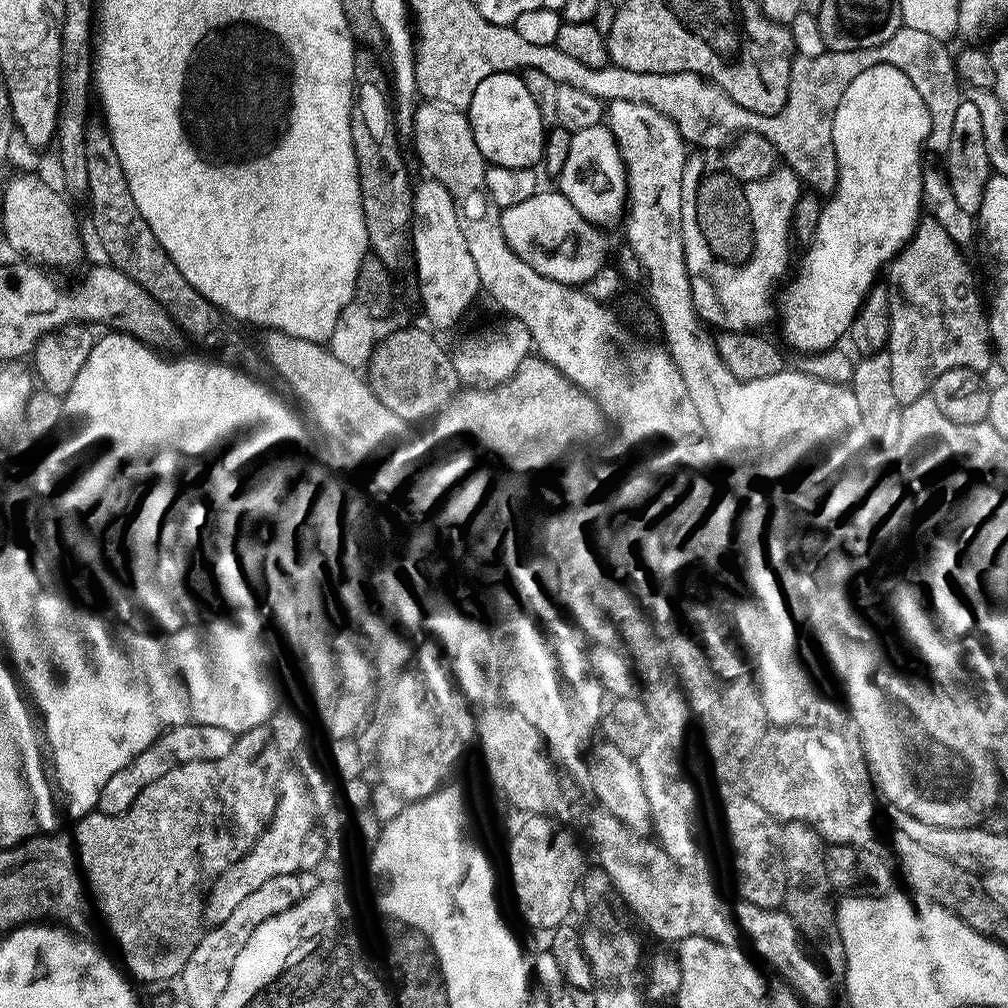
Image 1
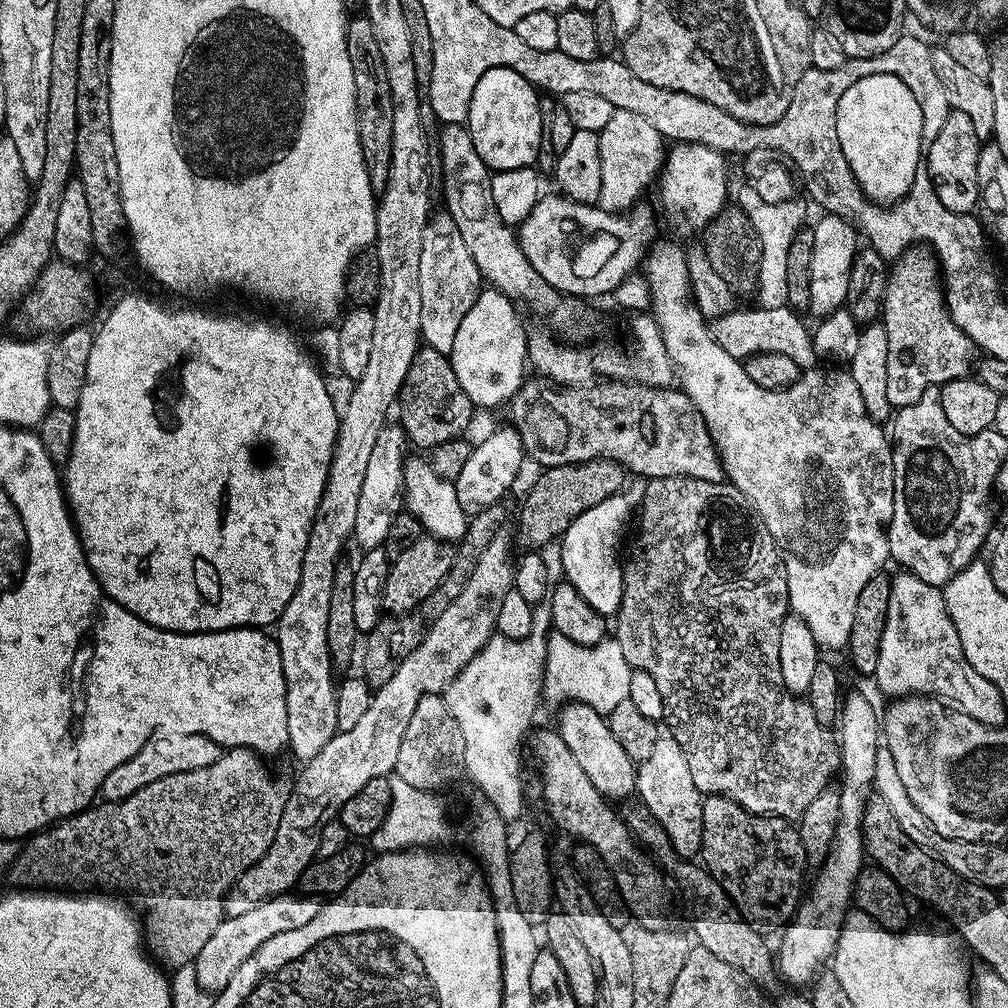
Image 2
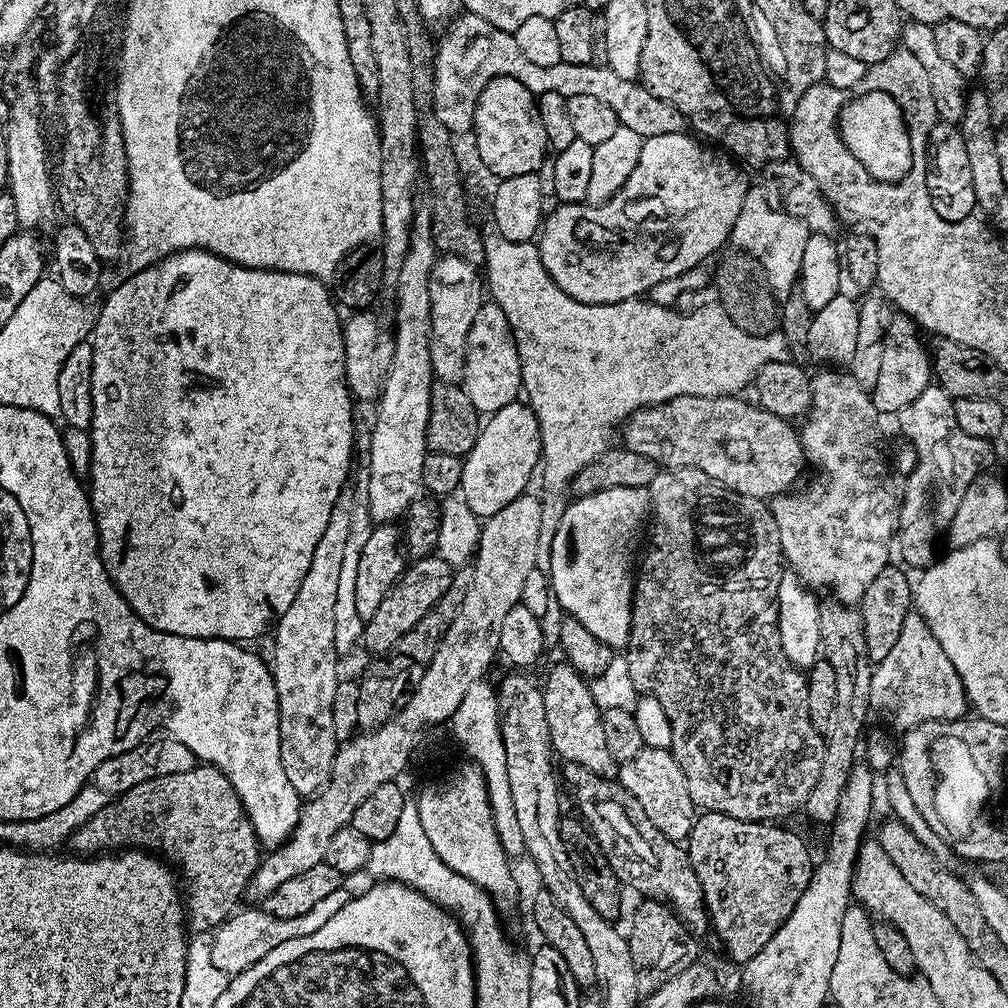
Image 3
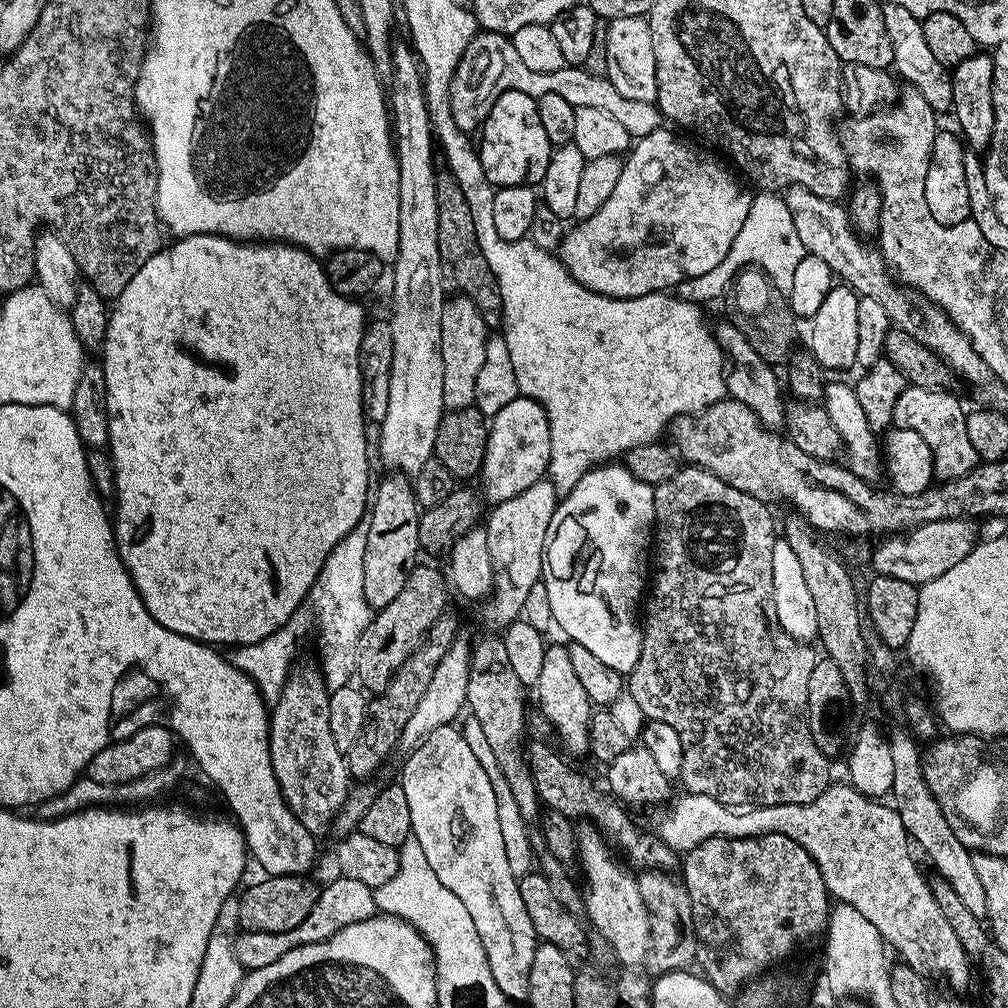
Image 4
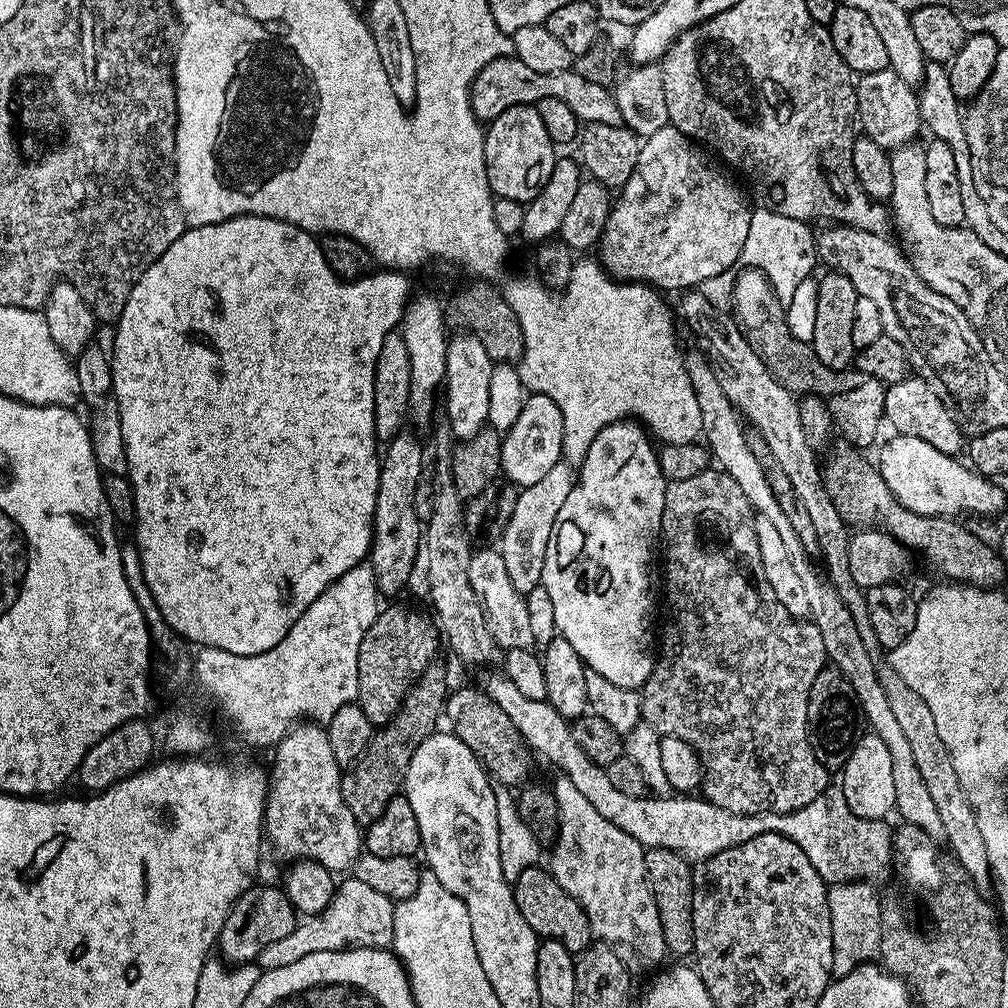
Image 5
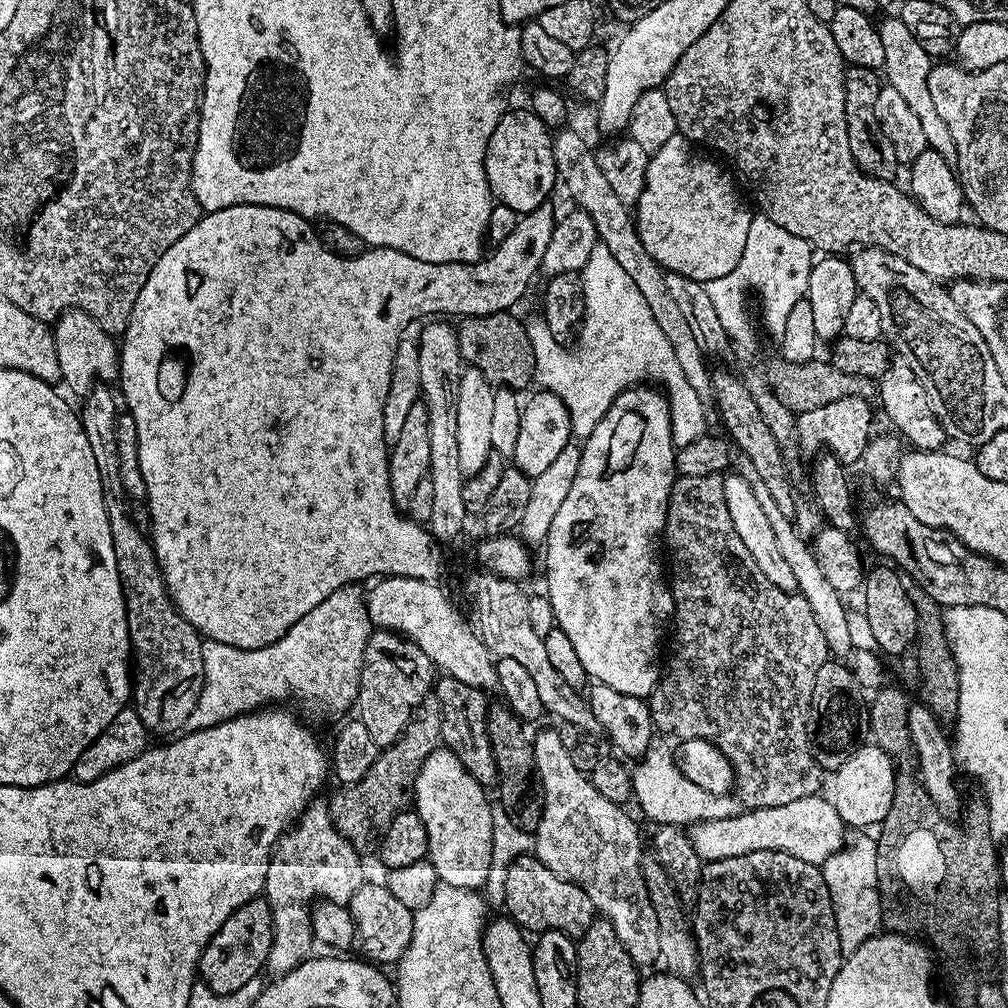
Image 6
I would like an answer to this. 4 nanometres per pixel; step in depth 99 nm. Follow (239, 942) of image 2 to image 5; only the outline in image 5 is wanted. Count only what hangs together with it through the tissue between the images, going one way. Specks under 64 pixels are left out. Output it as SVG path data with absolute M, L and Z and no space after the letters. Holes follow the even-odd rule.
M355 878L344 879L339 881L330 906L326 906L324 912L297 923L293 932L286 934L286 938L278 938L278 942L270 942L270 946L262 950L258 957L261 969L290 966L290 962L298 962L298 958L306 958L306 954L315 952L338 952L353 946L388 948L391 945L394 935L394 901L386 894L378 894L378 890L366 886L366 882L358 882Z

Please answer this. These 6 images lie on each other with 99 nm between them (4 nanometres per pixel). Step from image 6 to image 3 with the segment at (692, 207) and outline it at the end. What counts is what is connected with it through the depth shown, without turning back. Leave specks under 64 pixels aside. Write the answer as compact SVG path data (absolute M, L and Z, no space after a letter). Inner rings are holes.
M682 131L674 134L658 134L657 136L647 137L642 146L638 166L634 166L631 181L625 184L624 187L619 188L606 203L594 205L587 202L579 204L561 203L553 213L545 215L538 233L538 247L542 258L542 266L546 266L550 278L554 278L554 282L558 282L558 286L562 286L562 290L566 290L566 294L570 298L587 304L617 304L623 300L635 300L643 297L658 282L663 282L668 278L675 278L682 274L683 271L690 270L692 267L705 263L709 258L715 257L720 251L722 241L737 231L741 221L740 212L746 206L747 200L744 199L748 196L748 184L744 181L743 174L740 173L741 165L735 159L724 154L716 157L711 152L711 150L713 151L711 147L705 146L695 135L692 135L693 137L688 135L687 131Z

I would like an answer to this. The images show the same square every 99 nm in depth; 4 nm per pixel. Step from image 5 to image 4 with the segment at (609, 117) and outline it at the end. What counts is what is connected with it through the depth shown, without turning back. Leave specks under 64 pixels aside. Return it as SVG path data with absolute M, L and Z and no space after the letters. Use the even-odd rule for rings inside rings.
M481 31L469 42L450 86L450 110L454 114L458 130L475 133L475 128L477 131L490 114L496 99L508 90L522 90L522 94L535 97L542 94L562 94L562 98L566 98L566 102L577 109L594 106L598 110L606 110L606 114L614 114L614 118L618 118L618 122L626 126L633 138L645 136L662 127L660 109L655 104L622 98L622 94L618 94L618 90L614 90L614 86L605 77L590 74L582 66L565 66L550 74L538 74L538 70L529 70L522 63L522 58L518 58L511 39L505 33Z

